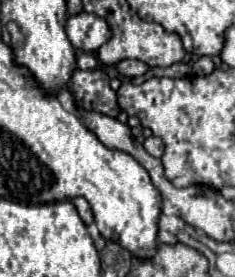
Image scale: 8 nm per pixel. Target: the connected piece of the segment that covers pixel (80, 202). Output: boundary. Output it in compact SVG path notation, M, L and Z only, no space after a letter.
M72 198L70 202L76 206L78 214L84 218L84 222L86 222L86 224L90 224L90 222L92 222L92 212L90 212L90 206L88 206L88 202L86 202L84 198Z

